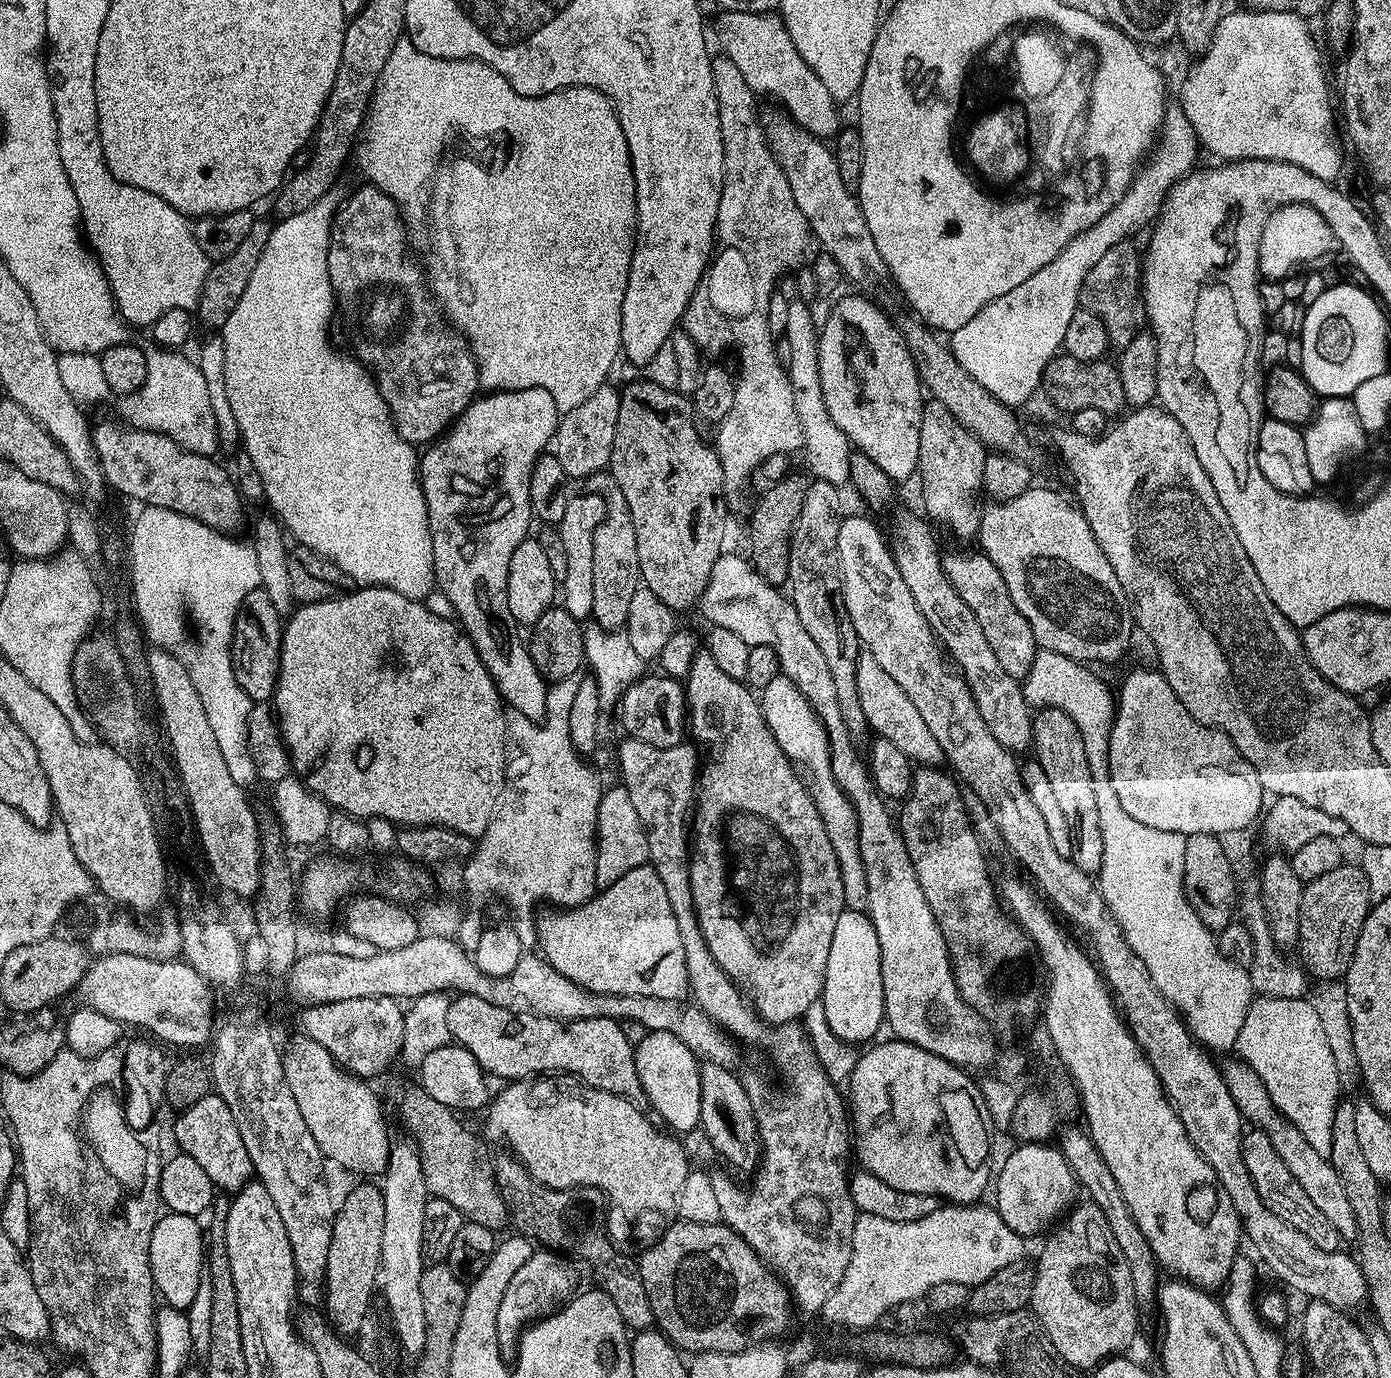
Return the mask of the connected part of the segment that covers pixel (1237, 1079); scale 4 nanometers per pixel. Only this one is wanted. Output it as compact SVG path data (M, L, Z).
M1243 1062L1235 1063L1228 1069L1225 1067L1222 1075L1228 1089L1232 1091L1232 1097L1241 1116L1249 1125L1255 1126L1259 1131L1267 1134L1278 1158L1282 1158L1282 1162L1286 1162L1286 1170L1290 1170L1290 1174L1294 1174L1294 1178L1302 1186L1302 1190L1306 1190L1306 1198L1310 1198L1310 1202L1314 1202L1314 1206L1324 1215L1325 1220L1334 1226L1334 1230L1338 1230L1341 1241L1355 1241L1357 1232L1354 1209L1346 1199L1346 1189L1342 1187L1342 1178L1338 1178L1331 1159L1318 1154L1318 1150L1314 1150L1314 1146L1310 1146L1310 1142L1306 1142L1304 1135L1276 1111L1276 1104L1270 1098L1266 1086L1260 1081L1260 1076L1256 1071Z

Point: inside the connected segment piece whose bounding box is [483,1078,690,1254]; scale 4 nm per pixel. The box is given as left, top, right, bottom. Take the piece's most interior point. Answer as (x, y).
(575, 1137)

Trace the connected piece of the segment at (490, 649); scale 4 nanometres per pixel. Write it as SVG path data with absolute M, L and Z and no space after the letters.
M527 388L526 390L518 390L517 392L489 391L487 394L477 395L472 403L468 405L468 409L455 420L451 427L445 431L444 435L439 437L425 451L429 452L425 456L423 453L418 460L420 485L426 498L428 525L430 526L430 534L432 535L436 588L444 592L446 598L450 598L450 606L452 607L455 619L458 621L459 627L463 628L466 635L472 639L472 645L476 648L484 648L484 652L488 652L489 666L499 666L503 662L504 656L496 656L496 652L500 652L500 647L503 644L496 644L496 636L492 636L492 632L496 629L497 625L492 620L491 614L488 613L487 606L484 605L484 595L488 592L488 584L496 584L499 580L501 583L507 577L508 563L514 554L514 550L518 550L518 546L529 535L528 527L531 526L532 522L534 523L531 504L531 474L540 456L545 455L546 449L551 445L552 435L556 433L561 419L562 414L557 410L554 398L550 398L550 394L541 388Z

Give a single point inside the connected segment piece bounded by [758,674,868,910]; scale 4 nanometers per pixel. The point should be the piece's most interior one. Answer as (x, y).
(792, 720)

